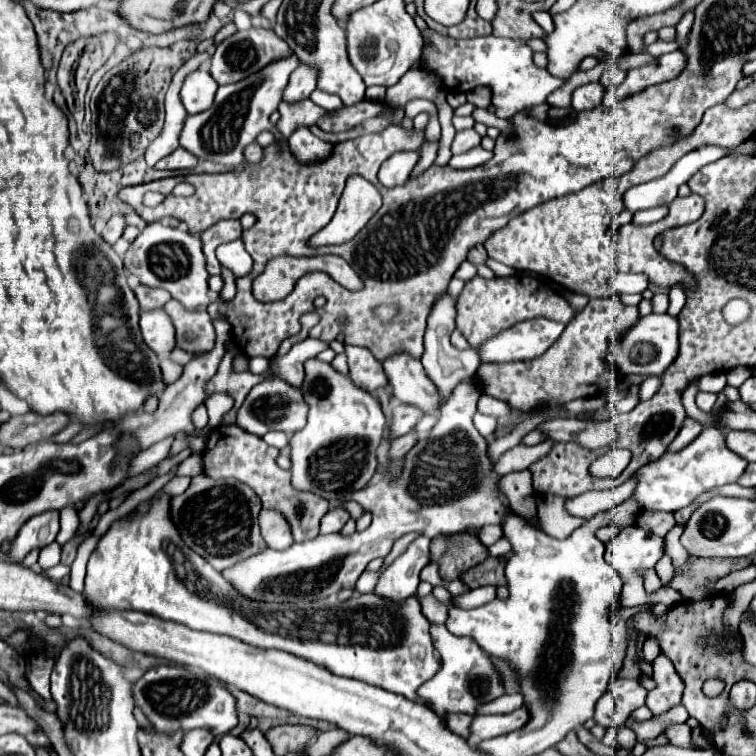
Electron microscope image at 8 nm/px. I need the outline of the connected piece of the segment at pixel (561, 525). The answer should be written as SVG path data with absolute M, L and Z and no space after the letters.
M539 497L537 517L539 517L541 531L557 539L569 537L579 525L585 523L585 519L567 513L563 497Z

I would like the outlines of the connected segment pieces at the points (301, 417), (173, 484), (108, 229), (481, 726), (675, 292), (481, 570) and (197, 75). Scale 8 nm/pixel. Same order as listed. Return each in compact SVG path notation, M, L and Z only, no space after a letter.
M271 377L271 379L257 383L251 389L251 393L247 395L247 399L243 401L243 405L237 413L237 425L243 431L255 433L259 437L269 431L297 433L299 429L305 427L307 411L309 411L309 405L303 401L303 393L299 393L299 389L295 389L293 385L289 385L287 381L283 381L279 377Z
M175 477L161 491L169 496L177 496L184 493L189 487L191 477Z
M115 215L115 217L109 219L109 223L105 225L105 229L103 229L101 235L103 235L105 241L115 243L115 241L121 237L123 229L125 229L125 217L123 217L123 215Z
M519 707L507 715L475 715L471 723L471 745L477 745L483 739L499 737L521 729L527 723L527 707Z
M673 285L671 291L669 291L669 309L667 309L667 313L677 317L679 311L683 309L683 305L685 305L685 291L679 285Z
M489 557L487 561L479 563L477 567L469 569L463 573L461 581L467 583L471 589L477 589L477 587L483 587L483 585L507 585L507 579L505 579L505 559L503 557Z
M193 71L191 75L187 75L181 89L181 99L185 109L191 115L207 111L213 105L217 87L219 87L217 81L205 71Z

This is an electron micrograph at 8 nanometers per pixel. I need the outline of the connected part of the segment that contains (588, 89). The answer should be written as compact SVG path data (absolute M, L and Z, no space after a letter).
M587 83L573 91L573 109L575 111L593 109L593 107L601 105L601 101L603 101L603 85L601 83Z

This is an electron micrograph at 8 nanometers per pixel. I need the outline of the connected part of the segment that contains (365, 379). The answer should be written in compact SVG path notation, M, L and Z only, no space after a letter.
M345 345L345 353L349 359L349 377L361 389L375 391L387 385L387 375L383 373L383 365L373 357L373 353L365 347Z

